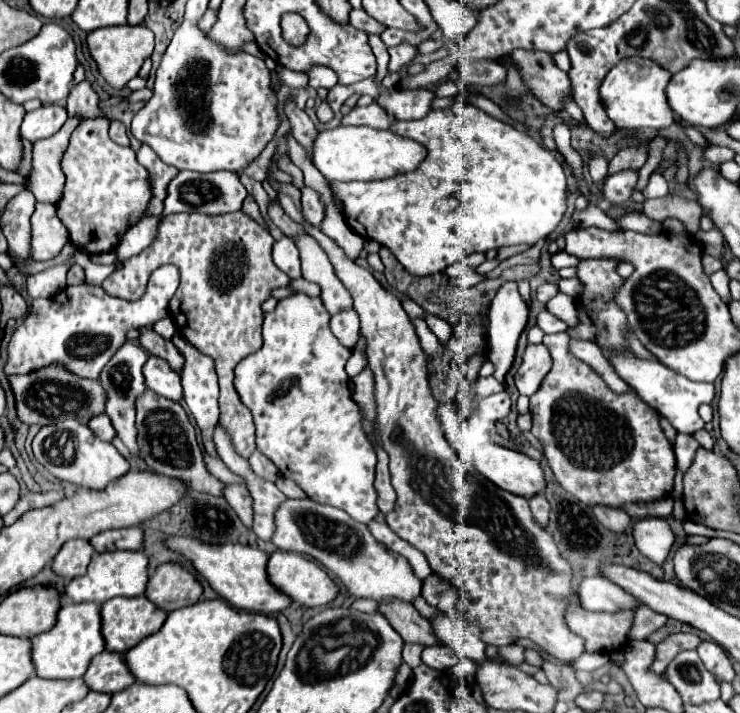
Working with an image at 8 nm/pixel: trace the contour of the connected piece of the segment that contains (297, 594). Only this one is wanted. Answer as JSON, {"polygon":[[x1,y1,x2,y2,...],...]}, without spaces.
{"polygon":[[273,552,267,560,267,574,269,574,269,582,283,592,287,598,291,598,295,604,301,604,305,608,315,608,315,606,325,606,329,604,339,588,335,586,335,582,327,576,327,572,313,562,311,558,305,558,303,554,297,552]]}

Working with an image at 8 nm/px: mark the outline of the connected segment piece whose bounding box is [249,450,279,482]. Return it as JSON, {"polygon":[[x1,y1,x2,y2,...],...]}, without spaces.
{"polygon":[[255,450,253,456,249,458,249,466,251,466,251,470,253,470,259,478,263,478,263,480,275,482,277,476,279,476,275,464,273,464,267,456,261,456,261,452,257,452,257,450]]}

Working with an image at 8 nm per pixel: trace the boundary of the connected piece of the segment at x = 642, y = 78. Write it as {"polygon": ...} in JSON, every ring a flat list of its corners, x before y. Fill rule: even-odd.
{"polygon":[[623,58,619,60,599,86,601,102,607,108,607,116,617,128,653,128,661,130,673,124,673,110,665,100,665,86,671,72,665,72,659,64,647,58]]}

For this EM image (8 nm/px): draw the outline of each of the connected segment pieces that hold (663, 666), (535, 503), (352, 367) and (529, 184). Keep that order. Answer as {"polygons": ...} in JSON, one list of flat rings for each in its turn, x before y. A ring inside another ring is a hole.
{"polygons":[[[671,634,671,636,667,636,663,642,659,642,655,646,657,650,655,650,655,660,651,664,653,666,651,672,663,674,669,666,669,660,673,660,683,650,695,650,699,642,701,642,701,638,695,634]],[[533,496,529,500,531,504,531,514,535,518,535,522,545,530,547,528,547,522,549,522,549,502,545,496]],[[353,350,352,355,347,361,345,365,345,370,349,376,349,378,355,377,357,374,359,374,363,368,367,365,366,356,359,352,358,350]],[[457,102,451,108,431,110,421,120,397,120,389,130,425,146,427,156,419,168,373,182,333,182,331,188,343,204,347,224,359,236,387,246,413,276,443,272,447,266,465,260,473,252,535,244,547,238,565,214,565,172,553,154,531,136,491,118,471,102],[449,196,453,196,459,206,453,212,435,212,435,204]]]}

